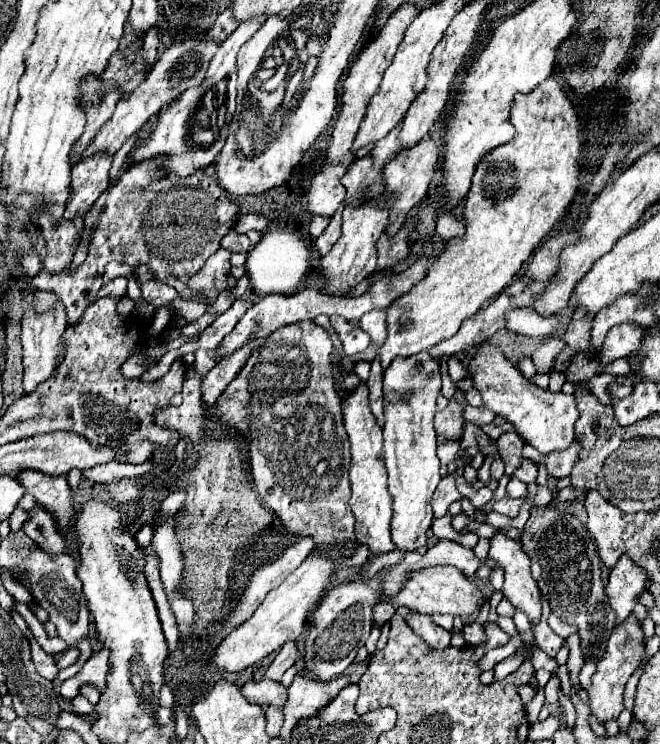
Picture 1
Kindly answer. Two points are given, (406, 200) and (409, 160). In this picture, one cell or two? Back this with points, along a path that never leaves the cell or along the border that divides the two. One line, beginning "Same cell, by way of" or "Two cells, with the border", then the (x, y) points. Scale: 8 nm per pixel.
Same cell, by way of (413, 180)

